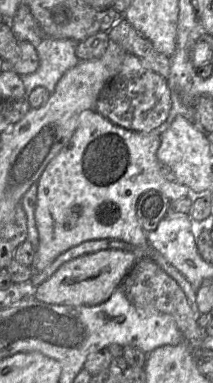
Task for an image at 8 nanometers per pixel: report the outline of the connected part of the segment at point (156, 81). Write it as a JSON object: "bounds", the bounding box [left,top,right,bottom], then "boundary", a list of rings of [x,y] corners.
{"bounds":[94,53,172,132],"boundary":[[[126,53],[118,73],[107,82],[95,103],[94,110],[125,129],[151,132],[164,127],[172,106],[167,79],[144,67],[138,57]]]}

